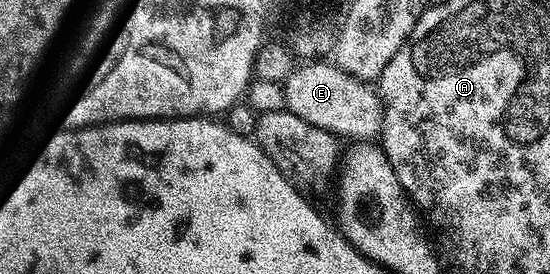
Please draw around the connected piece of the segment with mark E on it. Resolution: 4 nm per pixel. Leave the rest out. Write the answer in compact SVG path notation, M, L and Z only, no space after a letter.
M310 60L306 63L310 70L303 70L299 65L302 74L298 74L298 78L291 78L289 75L286 78L290 81L290 95L284 98L287 111L306 121L308 126L327 130L342 140L374 138L381 132L382 98L373 85L346 74L344 70L338 70L326 60Z

